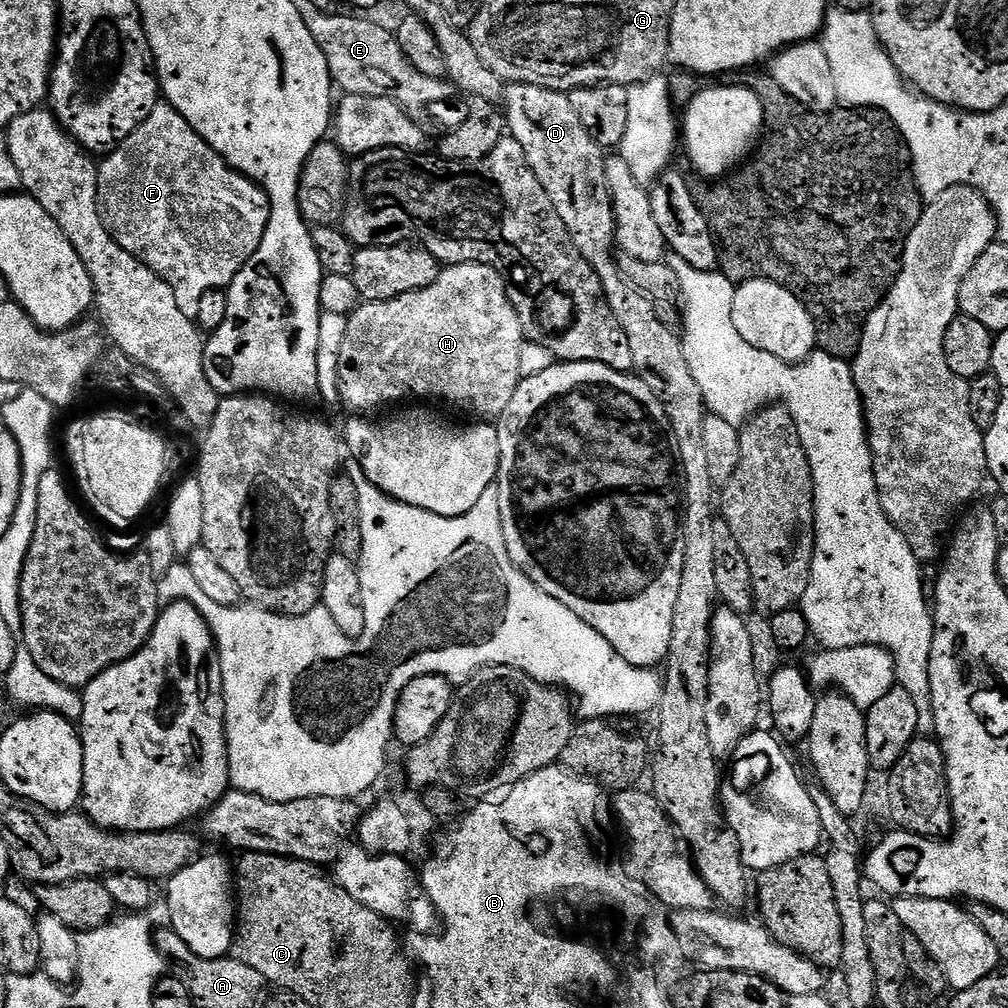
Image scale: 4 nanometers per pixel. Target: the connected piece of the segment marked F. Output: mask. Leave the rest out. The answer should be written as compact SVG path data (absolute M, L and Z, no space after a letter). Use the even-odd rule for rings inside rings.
M158 102L154 106L154 110L150 110L150 118L146 118L146 122L142 122L142 126L138 126L138 130L134 130L134 134L126 137L114 151L107 153L99 161L96 201L100 207L102 222L106 226L106 230L116 239L118 246L122 246L122 250L134 254L134 258L138 258L147 268L154 270L154 274L161 276L170 286L170 290L174 290L178 310L182 310L182 314L190 317L195 317L198 302L202 302L202 294L206 294L215 288L227 289L228 285L242 270L242 266L246 266L246 262L250 262L250 258L254 258L254 254L266 234L266 226L268 225L268 196L260 189L260 185L255 184L252 180L247 180L243 174L233 170L192 129L190 122L186 122L186 118L182 118L182 114L178 114L178 110L174 110L174 106L167 102Z

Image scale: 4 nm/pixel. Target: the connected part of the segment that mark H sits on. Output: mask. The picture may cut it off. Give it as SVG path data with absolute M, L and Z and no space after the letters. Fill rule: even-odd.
M450 264L440 269L440 276L434 282L430 282L430 286L426 286L422 290L414 290L410 294L402 294L398 298L390 298L389 300L374 300L371 302L361 303L360 307L352 311L352 315L347 317L348 325L346 326L345 341L342 342L341 358L338 362L337 378L339 380L339 399L344 402L345 406L352 411L352 414L372 414L368 412L376 412L383 404L396 404L399 400L445 400L448 404L453 404L456 408L461 408L464 412L469 412L469 417L479 418L484 422L495 421L506 410L506 406L510 406L510 398L514 398L514 390L518 390L518 386L521 382L520 367L522 366L522 346L526 342L525 324L519 320L518 314L515 312L514 306L510 302L510 298L507 297L507 283L500 272L496 269L491 269L490 266L480 264Z

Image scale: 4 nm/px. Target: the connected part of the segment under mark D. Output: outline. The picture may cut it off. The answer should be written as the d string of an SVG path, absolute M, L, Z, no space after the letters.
M508 84L502 97L502 108L506 113L507 131L525 150L526 163L542 184L543 189L549 194L554 210L557 212L557 218L565 223L569 239L584 257L589 269L594 274L598 274L600 289L604 292L604 301L610 306L614 318L618 318L618 326L626 330L626 339L630 341L633 369L640 379L646 382L646 386L650 386L658 402L662 402L662 410L666 410L666 418L670 422L672 443L676 449L676 458L684 485L686 550L682 558L682 586L678 586L678 603L674 605L674 630L670 638L666 667L663 669L665 672L662 672L664 692L660 695L658 709L660 733L656 736L656 744L654 740L654 759L650 764L650 780L652 776L650 788L656 801L662 806L668 819L672 821L672 827L676 829L681 840L688 845L692 863L696 865L698 874L706 882L713 897L717 901L725 900L728 904L740 904L747 898L748 892L750 896L749 873L742 862L738 838L724 817L720 798L721 765L717 761L714 750L710 750L710 738L706 735L708 655L712 649L712 614L718 604L714 582L714 542L716 541L714 522L718 518L718 508L714 501L718 496L718 485L710 478L710 466L706 459L706 449L704 449L702 422L706 409L702 390L698 382L694 382L694 374L690 374L690 365L686 362L681 337L671 332L666 326L662 326L652 301L640 293L631 282L625 280L623 274L620 273L616 247L616 219L604 169L606 152L598 146L598 142L594 142L594 138L590 138L586 126L578 122L578 114L574 114L567 95L563 92L546 90L542 86Z

